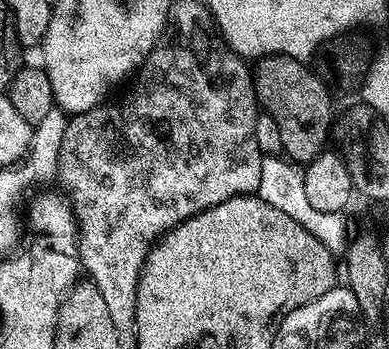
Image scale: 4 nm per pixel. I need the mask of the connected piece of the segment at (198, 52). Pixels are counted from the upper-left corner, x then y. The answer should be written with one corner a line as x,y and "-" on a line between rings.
171,16
166,21
166,28
162,32
152,52
142,63
133,79
134,87
127,98
119,102
107,101
101,106
93,106
82,114
75,114
66,123
64,144
60,144
60,164
57,177
62,180
65,193
68,195
73,207
74,216
78,224
78,256
81,258
81,269
88,275
89,281
104,296
104,305
108,308
108,316
112,316
112,324
116,324
119,332
125,331
134,325
134,312
136,308
136,291
138,291
138,276
142,265
146,262
146,251
159,236
168,230
174,229
186,218
199,214
202,210
212,208
229,198
250,196
257,191
261,181
262,149
256,144
256,120
260,113
258,98
254,95
254,74
245,61
233,51
221,45
210,46
210,38
206,30
194,18
178,18

